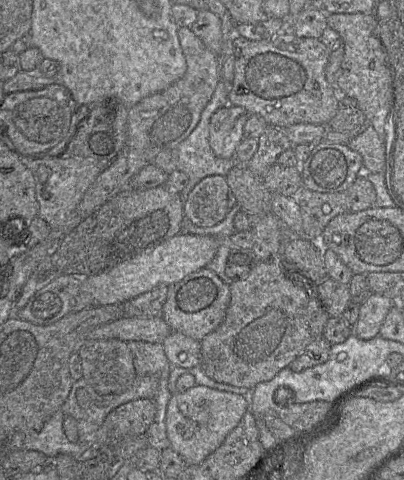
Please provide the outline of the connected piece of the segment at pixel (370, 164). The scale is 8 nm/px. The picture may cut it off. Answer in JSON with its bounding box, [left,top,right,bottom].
[347,124,385,173]

